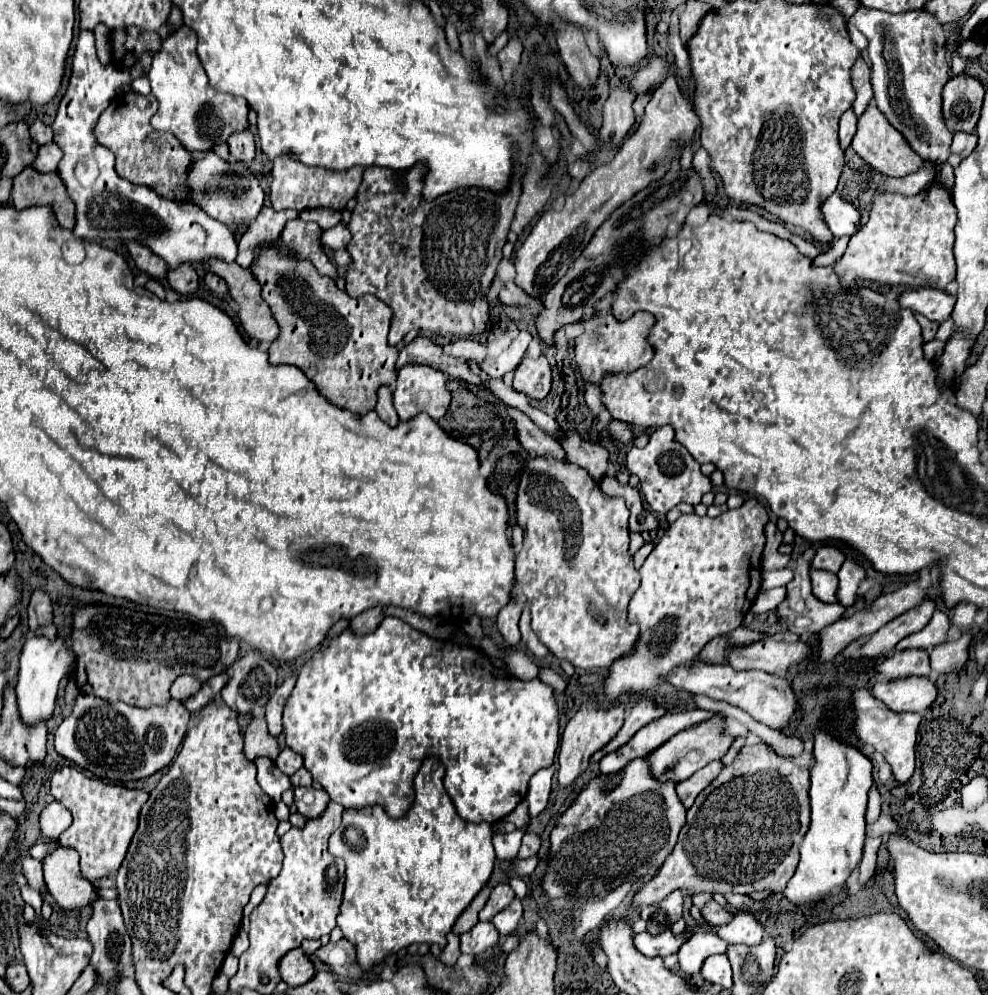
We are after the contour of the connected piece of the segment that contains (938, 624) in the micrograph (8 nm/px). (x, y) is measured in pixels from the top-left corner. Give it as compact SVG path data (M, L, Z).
M935 610L931 622L923 630L905 636L897 644L897 650L903 650L903 648L925 648L925 650L931 650L933 646L943 644L947 640L949 628L951 628L951 618L947 616L947 612Z

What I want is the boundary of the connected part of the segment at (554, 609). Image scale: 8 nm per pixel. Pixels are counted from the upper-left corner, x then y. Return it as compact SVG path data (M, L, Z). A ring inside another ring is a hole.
M539 456L531 462L527 462L523 474L521 474L521 482L519 482L519 490L517 490L517 524L523 526L525 532L525 540L521 550L517 552L515 558L515 576L521 584L521 592L529 598L531 602L531 628L533 632L539 636L539 640L559 658L567 658L571 660L575 666L579 668L609 668L613 660L617 660L621 654L627 654L639 634L637 626L629 626L627 624L627 604L633 596L633 592L639 586L639 574L633 566L631 556L627 554L629 548L629 528L627 528L627 518L629 518L629 510L625 506L625 502L621 498L609 498L601 492L599 484L593 482L593 478L589 478L589 474L585 470L581 470L579 466L567 466L561 462L553 462L553 458L549 456Z

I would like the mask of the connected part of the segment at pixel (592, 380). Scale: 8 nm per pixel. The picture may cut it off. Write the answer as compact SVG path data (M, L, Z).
M607 312L599 326L599 316L591 314L583 318L585 334L575 338L573 350L575 350L575 362L579 368L579 374L585 384L599 386L605 374L619 374L619 372L635 372L639 366L645 366L653 360L653 346L649 344L649 332L655 324L655 316L647 312L635 312L631 318L619 322L611 312Z

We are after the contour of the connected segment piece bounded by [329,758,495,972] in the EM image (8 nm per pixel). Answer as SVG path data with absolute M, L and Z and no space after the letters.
M425 758L425 764L419 768L417 776L415 776L415 802L419 802L419 812L415 812L415 806L409 808L409 812L397 820L389 818L385 814L385 810L381 806L367 806L367 808L359 808L359 810L345 810L343 812L343 822L341 826L331 834L329 838L329 852L333 856L339 856L345 860L345 890L343 890L343 900L341 900L341 908L339 908L339 916L337 916L337 926L343 932L343 938L349 940L351 944L355 944L357 950L357 962L363 968L363 972L369 972L375 968L375 964L383 964L387 956L399 952L401 948L407 948L415 942L423 942L423 944L437 944L439 948L447 946L445 936L451 932L455 920L459 918L459 914L465 910L465 906L469 906L469 902L477 896L477 892L489 882L491 874L493 874L493 864L495 864L495 850L491 844L491 826L489 824L467 824L457 816L457 810L449 798L449 794L443 788L443 774L445 774L445 766L437 760L437 758Z

